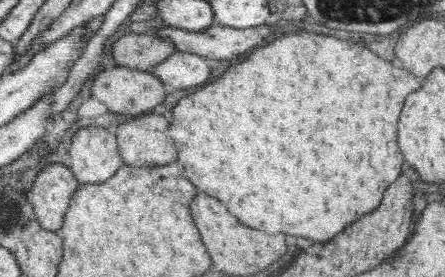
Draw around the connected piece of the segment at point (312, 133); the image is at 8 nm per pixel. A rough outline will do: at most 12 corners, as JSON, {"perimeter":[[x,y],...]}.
{"perimeter":[[304,29],[169,114],[246,226],[326,242],[400,176],[422,79]]}

